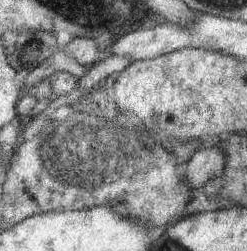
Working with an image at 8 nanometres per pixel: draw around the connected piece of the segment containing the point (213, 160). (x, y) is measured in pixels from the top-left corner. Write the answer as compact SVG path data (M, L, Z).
M220 144L213 148L200 148L183 167L183 179L192 190L202 189L207 182L225 173L226 159Z

